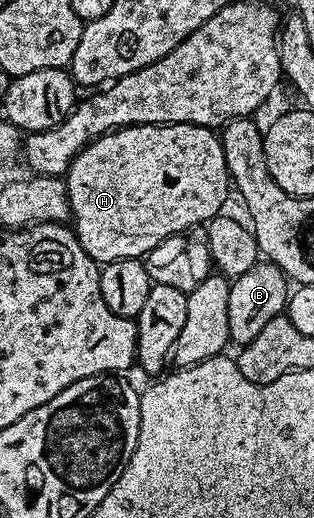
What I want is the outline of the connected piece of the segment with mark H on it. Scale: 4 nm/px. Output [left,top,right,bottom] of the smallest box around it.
[63,124,231,266]

